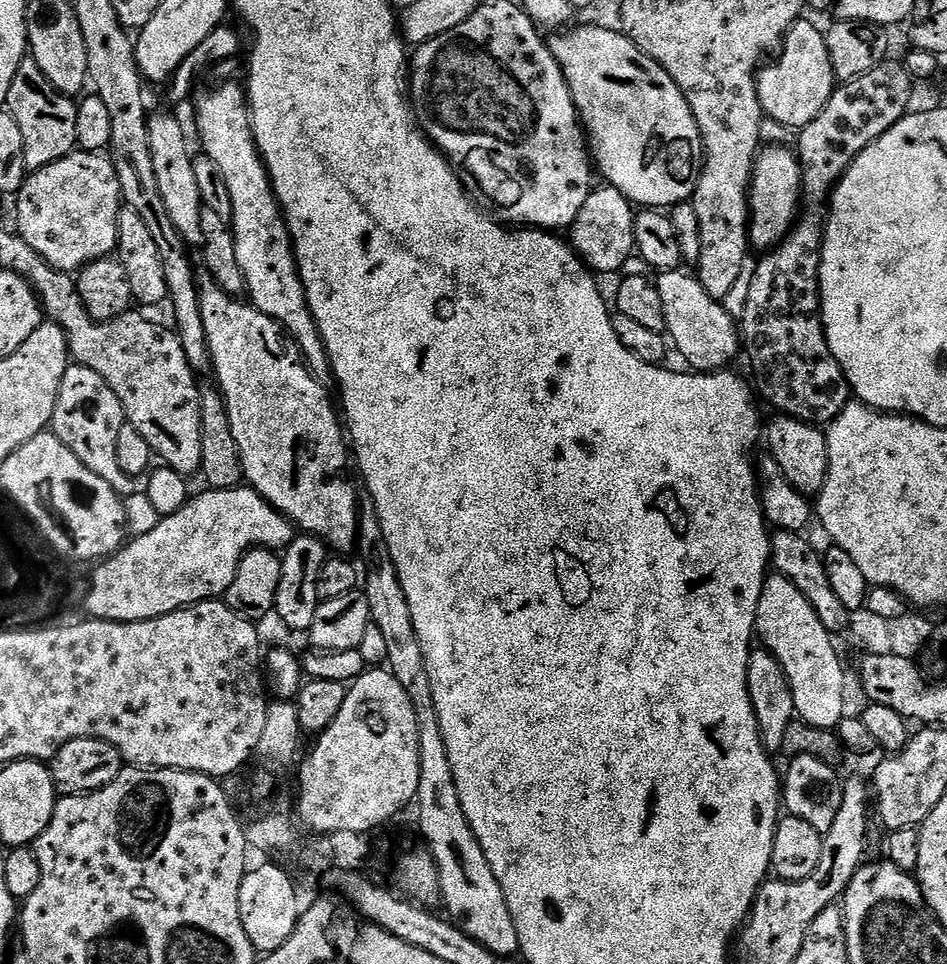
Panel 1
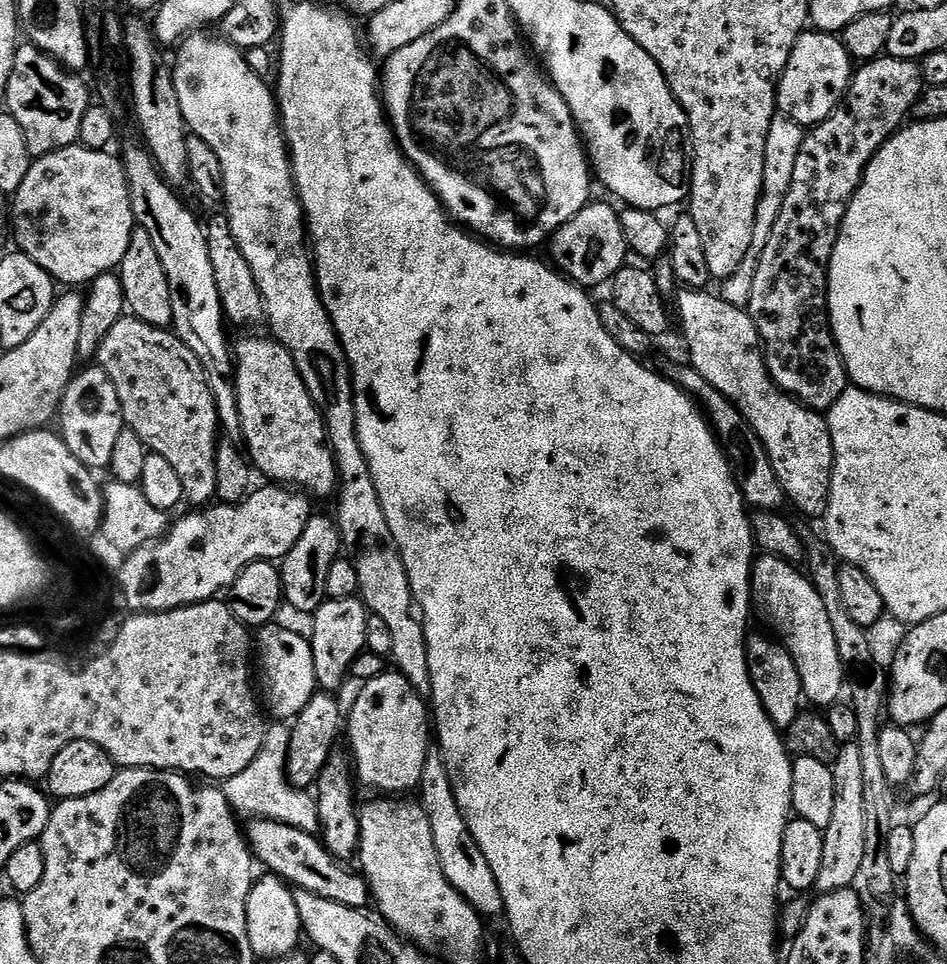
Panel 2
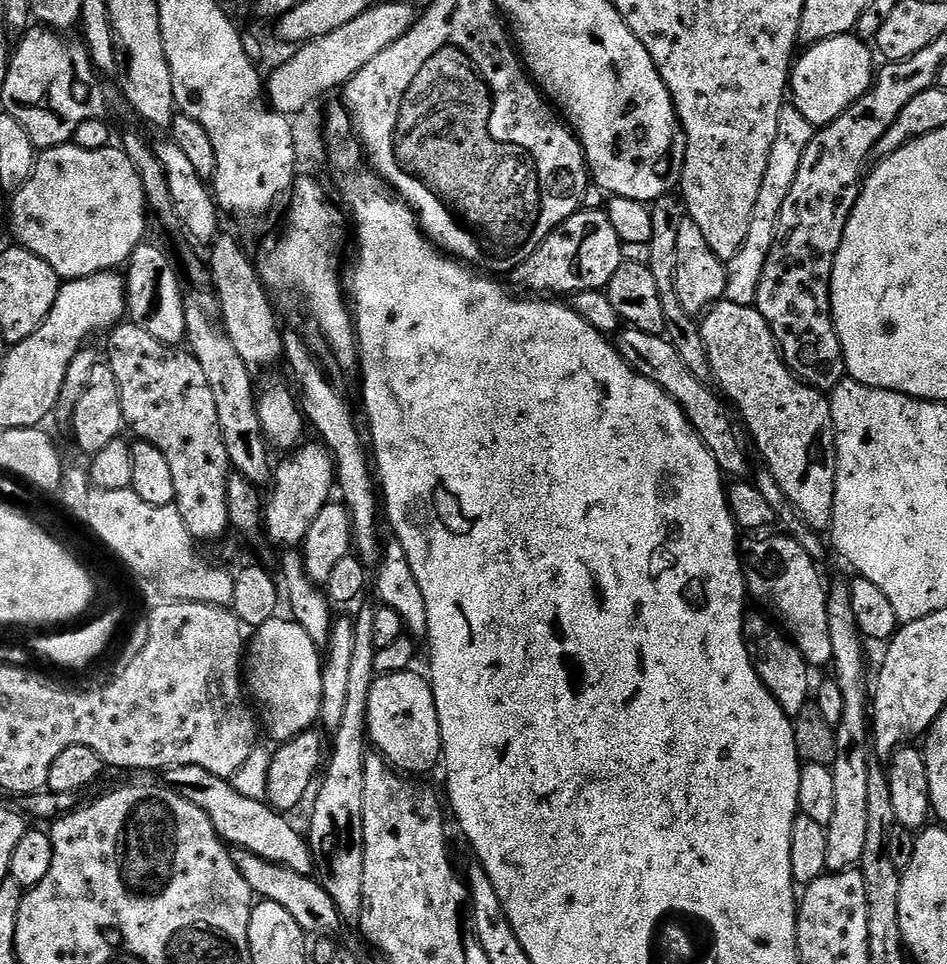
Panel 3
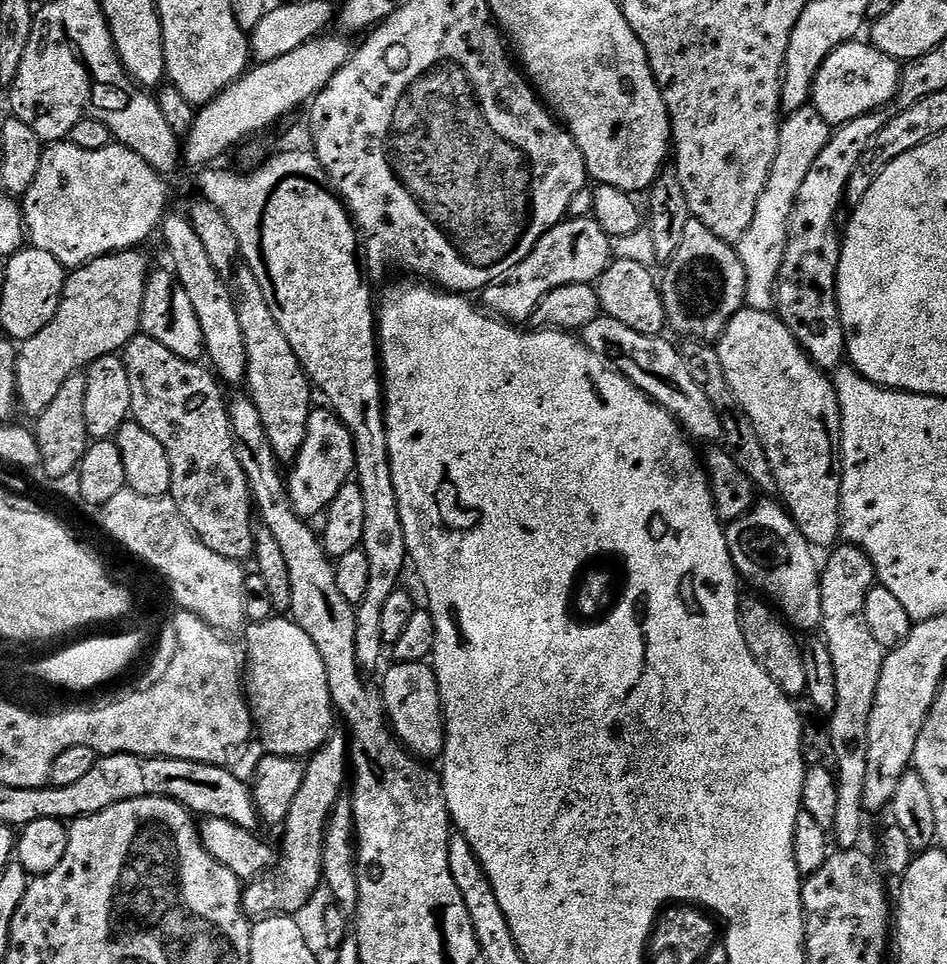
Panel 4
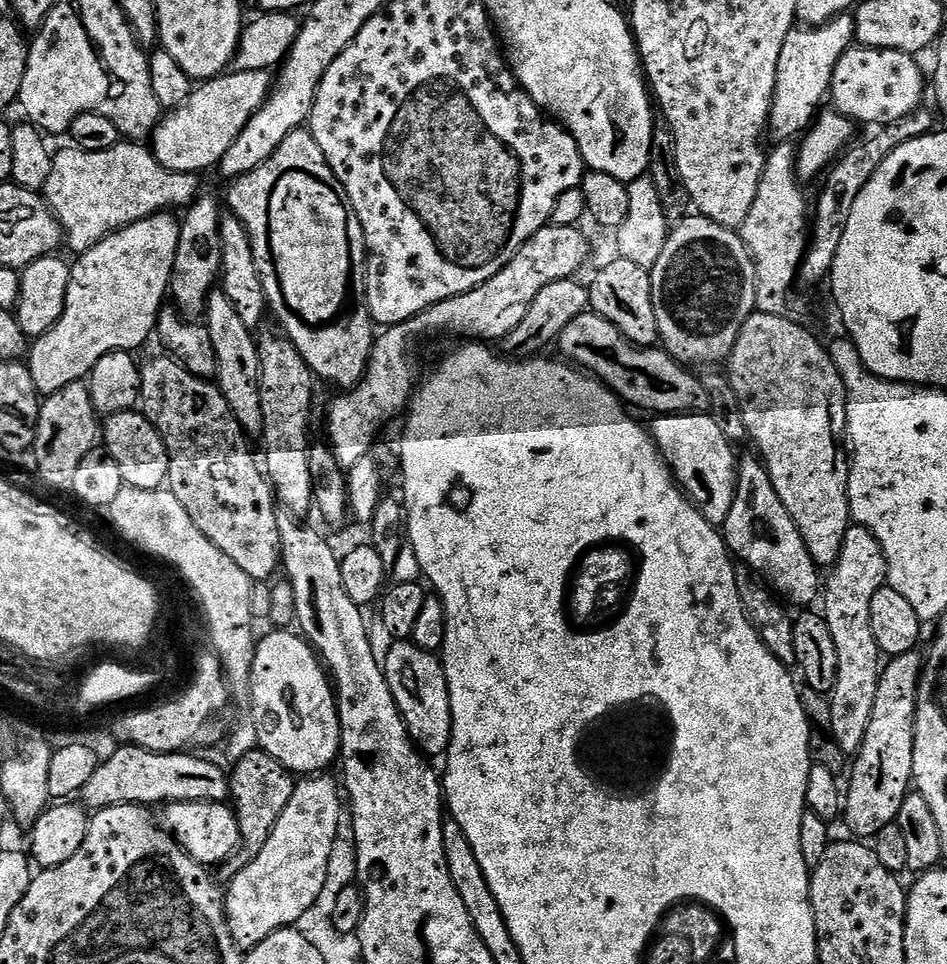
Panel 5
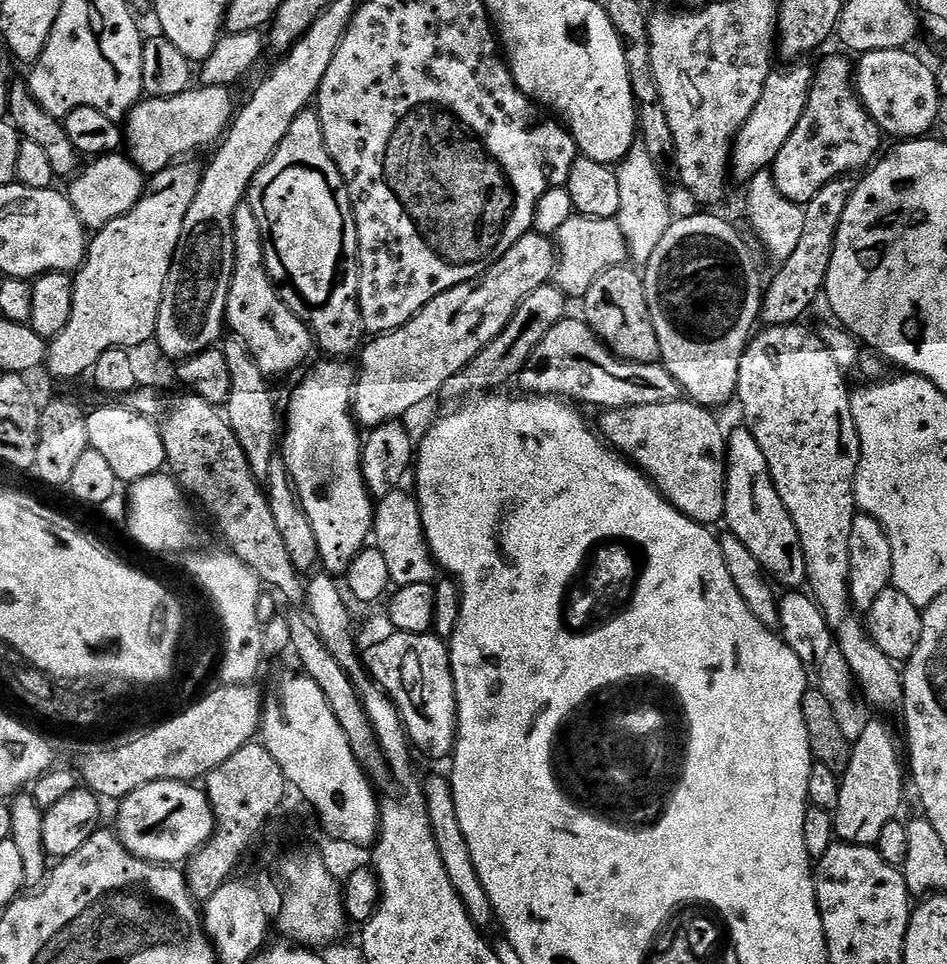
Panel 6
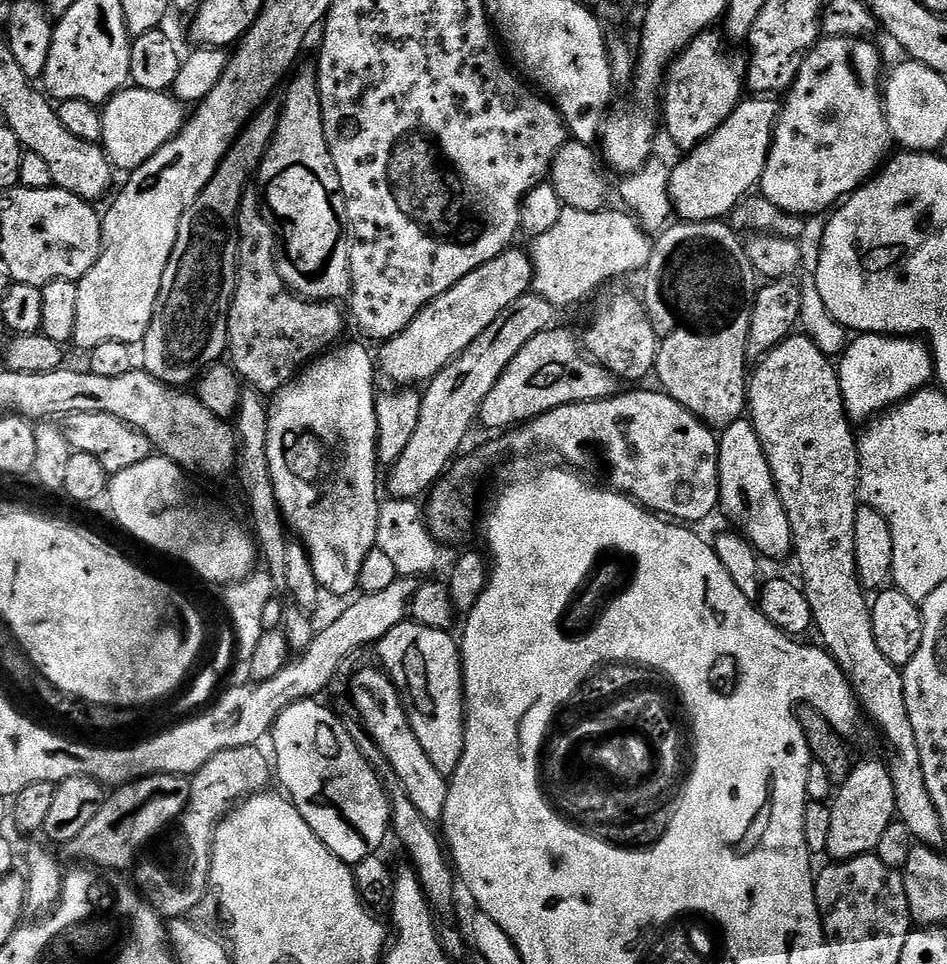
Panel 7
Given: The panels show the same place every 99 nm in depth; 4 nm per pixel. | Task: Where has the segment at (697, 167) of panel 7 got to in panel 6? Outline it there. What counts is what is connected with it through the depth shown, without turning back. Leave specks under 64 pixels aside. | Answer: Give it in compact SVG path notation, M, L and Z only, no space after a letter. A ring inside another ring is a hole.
M804 62L784 67L788 68L777 67L766 78L762 98L758 98L758 106L754 106L750 118L742 126L742 130L736 136L736 143L732 146L730 172L741 182L752 180L760 172L771 169L782 146L786 146L790 134L794 134L798 126L798 118L802 118L804 113L812 89L813 69L807 68Z

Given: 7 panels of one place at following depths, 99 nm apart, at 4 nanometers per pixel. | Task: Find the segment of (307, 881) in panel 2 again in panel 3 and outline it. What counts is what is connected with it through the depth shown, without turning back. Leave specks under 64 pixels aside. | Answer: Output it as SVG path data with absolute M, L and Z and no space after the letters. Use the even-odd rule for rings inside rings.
M202 766L169 768L166 776L167 783L171 787L208 815L225 844L253 852L264 860L286 866L303 876L313 875L314 857L305 833L301 829L299 832L288 821L291 819L285 813L277 812L271 804L263 800L255 800L240 794L231 779L210 774L210 770L202 770Z

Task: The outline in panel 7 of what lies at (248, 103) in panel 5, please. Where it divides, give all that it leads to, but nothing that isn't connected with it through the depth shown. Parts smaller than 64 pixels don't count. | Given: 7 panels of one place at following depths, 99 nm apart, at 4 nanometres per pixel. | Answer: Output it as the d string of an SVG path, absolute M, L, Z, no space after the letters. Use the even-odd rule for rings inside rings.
M126 86L122 91L114 93L108 103L103 105L102 115L102 147L108 153L113 169L120 171L121 168L124 174L131 174L138 170L138 166L142 166L142 162L154 158L154 154L158 154L166 142L180 133L186 119L186 108L168 92Z

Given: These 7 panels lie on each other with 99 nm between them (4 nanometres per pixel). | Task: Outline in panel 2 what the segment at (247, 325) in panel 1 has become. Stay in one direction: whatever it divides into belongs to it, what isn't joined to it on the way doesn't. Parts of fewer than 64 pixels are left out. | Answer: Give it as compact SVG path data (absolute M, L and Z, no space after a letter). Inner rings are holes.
M248 336L245 340L235 341L234 344L236 397L240 411L242 440L243 443L248 443L247 455L255 471L259 475L261 472L262 475L269 476L272 479L269 481L280 486L295 486L313 497L328 495L331 497L338 488L336 458L332 454L332 445L328 443L328 431L322 414L302 382L294 358L281 344L277 344L275 339L265 336Z

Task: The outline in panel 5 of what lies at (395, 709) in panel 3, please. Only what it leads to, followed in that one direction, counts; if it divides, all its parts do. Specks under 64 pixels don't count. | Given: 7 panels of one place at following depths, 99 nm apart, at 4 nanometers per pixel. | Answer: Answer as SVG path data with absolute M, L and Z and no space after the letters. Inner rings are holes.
M392 646L386 660L390 690L396 695L398 710L404 714L404 725L413 744L424 754L445 751L452 740L452 711L448 684L444 680L443 663L435 655L415 646ZM408 647L408 648L404 648Z

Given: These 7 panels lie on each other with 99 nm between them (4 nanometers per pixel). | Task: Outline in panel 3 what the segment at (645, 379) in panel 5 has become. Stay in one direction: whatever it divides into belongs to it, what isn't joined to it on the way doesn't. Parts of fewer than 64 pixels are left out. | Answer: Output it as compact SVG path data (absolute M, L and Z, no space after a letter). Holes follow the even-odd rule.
M625 327L615 333L614 347L637 374L650 378L650 382L657 384L688 415L690 426L714 454L714 462L718 462L720 471L725 477L747 477L744 475L748 472L748 460L744 457L744 448L740 445L739 438L736 437L736 428L728 417L729 405L720 404L721 397L715 391L712 393L713 389L709 385L694 378L690 370L686 370L686 362L678 358L678 350L674 350L674 346L670 346L670 342L665 340L663 335L655 336L637 328Z

